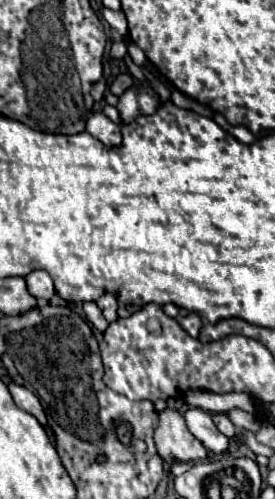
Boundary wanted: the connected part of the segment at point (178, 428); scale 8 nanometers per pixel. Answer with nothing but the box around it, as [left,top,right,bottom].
[155,408,207,462]

